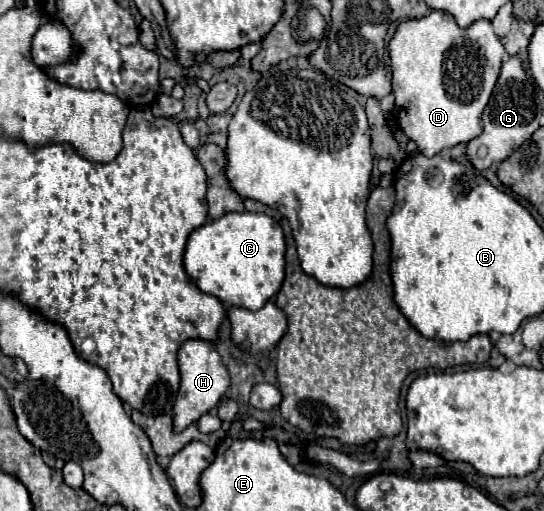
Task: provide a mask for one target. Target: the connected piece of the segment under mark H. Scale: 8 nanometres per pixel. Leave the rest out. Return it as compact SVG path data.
M192 338L180 344L178 366L180 366L182 382L180 382L180 390L178 390L176 404L174 404L174 430L182 432L186 426L194 424L202 414L218 406L220 398L230 386L230 376L228 376L226 366L220 360L216 346L210 340L202 340L202 338Z

